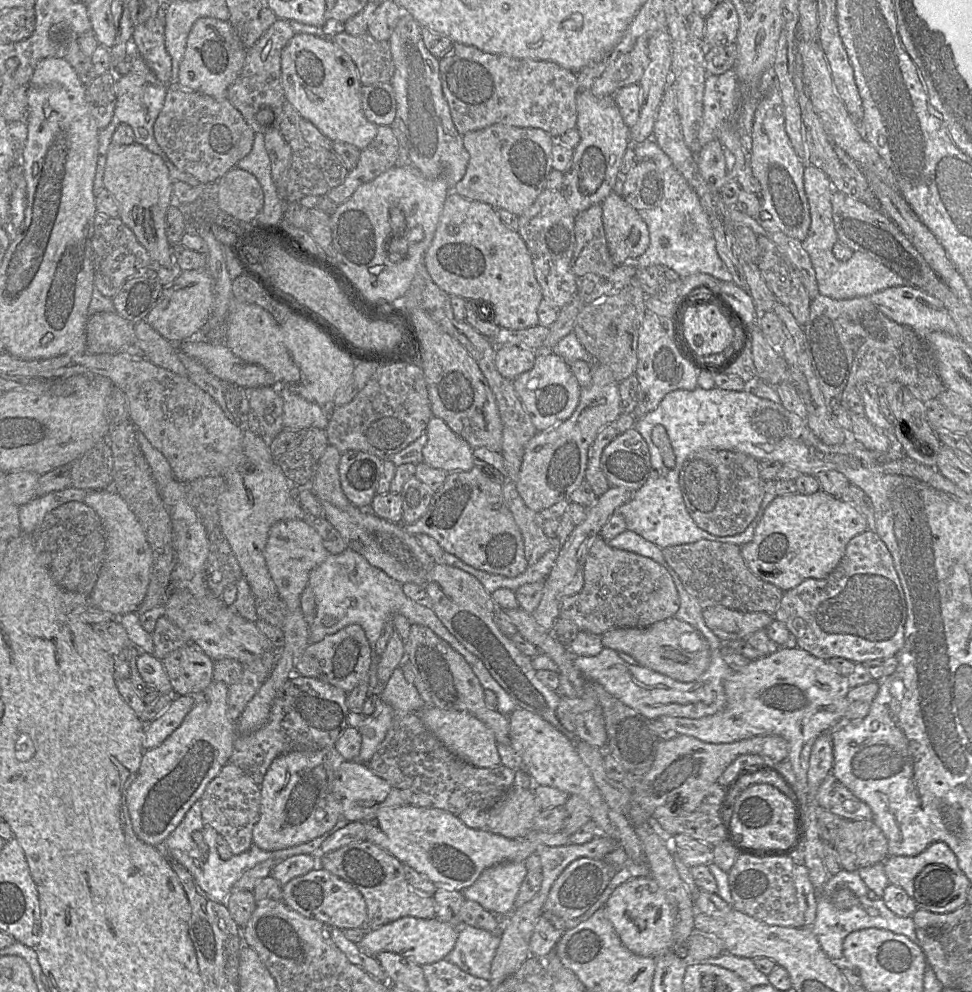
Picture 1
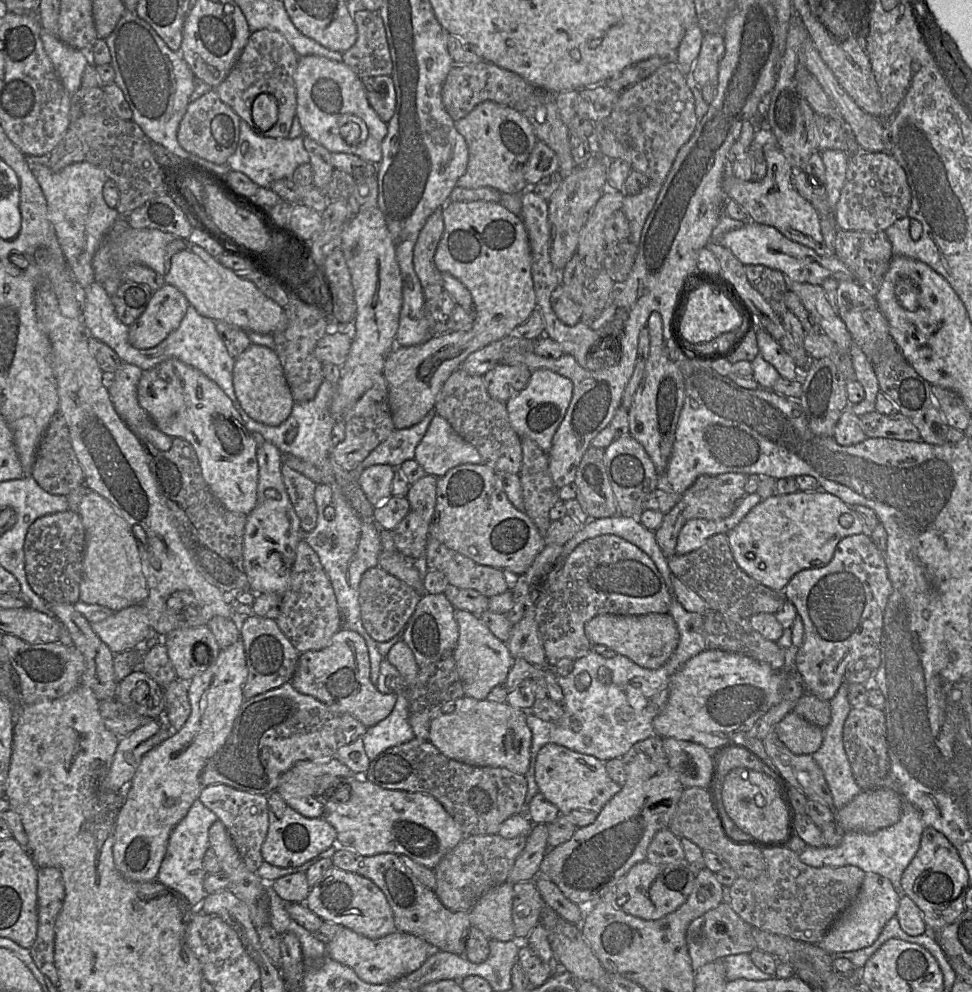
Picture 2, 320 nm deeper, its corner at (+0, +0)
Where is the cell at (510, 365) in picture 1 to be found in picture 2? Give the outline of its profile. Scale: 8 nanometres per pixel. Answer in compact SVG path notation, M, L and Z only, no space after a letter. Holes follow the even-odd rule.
M499 363L484 374L483 380L489 395L506 403L526 387L531 373L532 371L523 365Z

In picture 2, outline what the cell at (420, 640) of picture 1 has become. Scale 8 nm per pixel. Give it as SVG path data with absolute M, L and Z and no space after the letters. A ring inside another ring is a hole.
M422 594L402 634L402 641L413 652L419 668L428 666L441 659L444 655L453 653L459 638L459 629L454 617L454 610L455 608L449 600L449 594Z

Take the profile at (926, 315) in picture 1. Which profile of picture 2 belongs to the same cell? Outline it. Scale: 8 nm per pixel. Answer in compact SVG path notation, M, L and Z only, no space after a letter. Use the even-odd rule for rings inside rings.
M746 222L739 229L727 232L719 242L744 265L763 265L780 271L788 281L821 285L827 278L838 282L854 280L848 268L835 256L820 256L812 249L787 239L776 228Z

